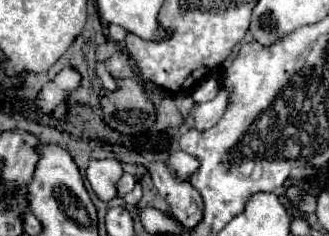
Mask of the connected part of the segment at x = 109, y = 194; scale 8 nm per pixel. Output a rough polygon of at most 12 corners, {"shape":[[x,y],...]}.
{"shape":[[90,160],[86,176],[102,202],[116,198],[122,164]]}

